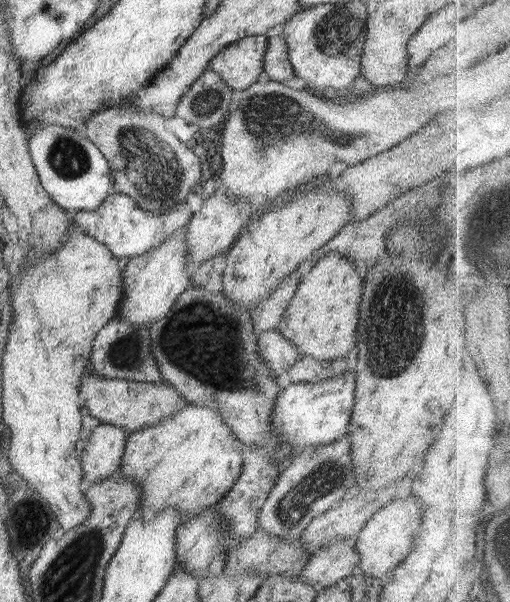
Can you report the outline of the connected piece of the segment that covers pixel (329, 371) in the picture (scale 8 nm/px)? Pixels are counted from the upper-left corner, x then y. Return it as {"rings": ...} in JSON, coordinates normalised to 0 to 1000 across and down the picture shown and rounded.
{"rings":[[[594,590],[567,611],[563,621],[567,621],[567,635],[573,636],[588,636],[590,633],[620,636],[641,631],[645,626],[669,623],[676,616],[684,616],[684,610],[675,596],[639,600]]]}

